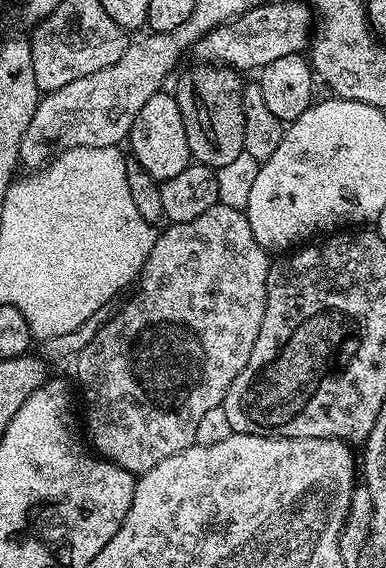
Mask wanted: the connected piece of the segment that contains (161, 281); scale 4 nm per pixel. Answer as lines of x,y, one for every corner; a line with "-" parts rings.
215,204
210,206
210,210
206,210
206,214
198,214
198,218
194,218
190,222
178,222
177,224
169,223
168,229
165,232
161,231
156,237
154,242
154,250
150,250
150,258
146,258
144,268
141,270
138,277
138,283
135,285
136,293
125,302
124,308
122,307
117,311
115,316
111,316
106,322
106,326
102,326
102,330
98,330
98,334
94,334
94,342
90,342
90,346
86,346
86,350
82,350
82,354
78,354
74,365
74,373
76,372
76,380
80,383
80,392
84,395
84,408
88,411
88,432
86,428
86,436
90,441
91,447
103,459
122,466
128,472
133,474
143,474
149,472
154,466
158,466
158,462
162,462
166,458
170,458
174,454
178,454
182,450
192,447
196,443
196,435
198,434
198,421
215,408
221,407
224,403
224,395
226,390
230,390
230,382
234,382
234,378
238,378
238,374
242,374
242,366
246,366
246,362
250,362
250,350
254,350
254,341
258,338
258,330
262,330
262,318
266,310
266,298
268,291
266,290
266,278
268,277
268,266
270,263
269,253
264,251
262,246
258,246
258,242
254,242
254,234
250,231
250,222
248,221
247,211
239,208
231,208
225,204

